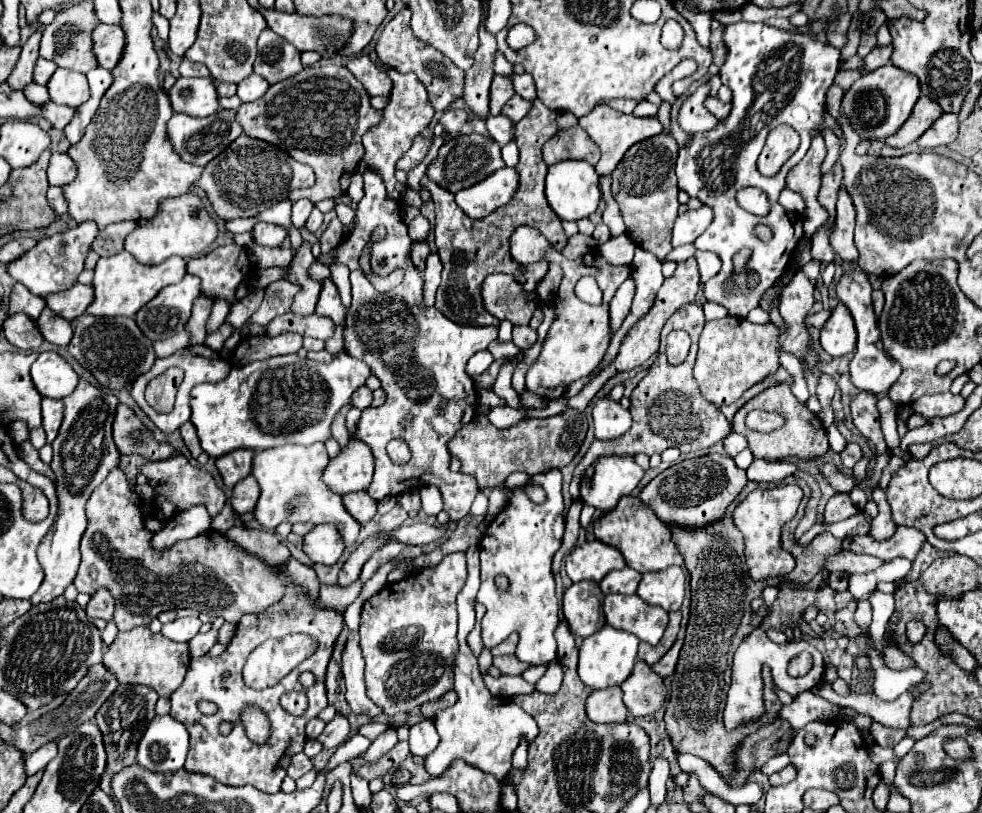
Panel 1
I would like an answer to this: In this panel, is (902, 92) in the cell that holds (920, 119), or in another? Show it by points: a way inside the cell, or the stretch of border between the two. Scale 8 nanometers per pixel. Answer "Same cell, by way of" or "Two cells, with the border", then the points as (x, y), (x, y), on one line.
Two cells, with the border (885, 141), (892, 135), (897, 134), (902, 125), (910, 118), (914, 105), (916, 105), (921, 96)

